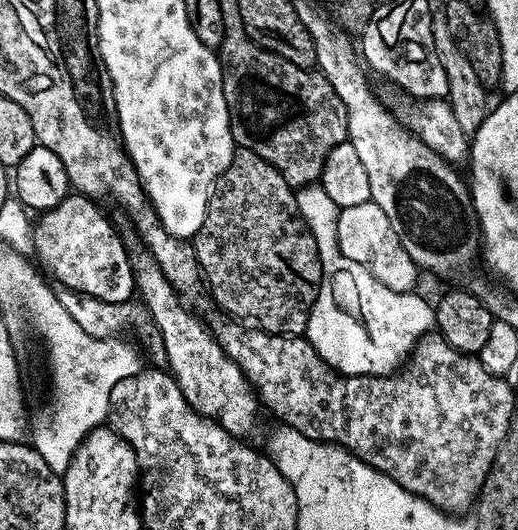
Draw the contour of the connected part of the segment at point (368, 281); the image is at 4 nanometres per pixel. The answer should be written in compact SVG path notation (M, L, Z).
M323 200L322 209L306 209L304 216L309 222L310 232L314 234L314 242L318 248L318 258L322 264L322 286L313 309L310 310L310 320L306 323L305 336L313 345L319 357L331 366L339 365L346 375L374 375L381 365L386 365L406 344L409 346L419 332L418 321L430 321L432 317L431 302L417 297L417 292L397 293L392 287L384 287L384 283L376 280L360 263L348 259L338 246L338 214L336 203Z

